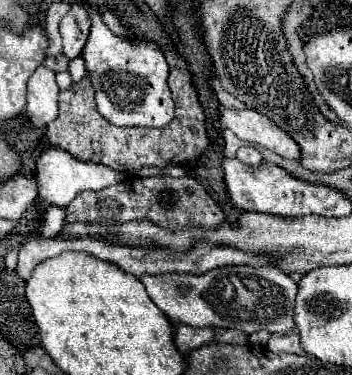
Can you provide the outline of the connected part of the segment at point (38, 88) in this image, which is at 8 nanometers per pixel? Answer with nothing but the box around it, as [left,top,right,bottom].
[26,67,60,129]

